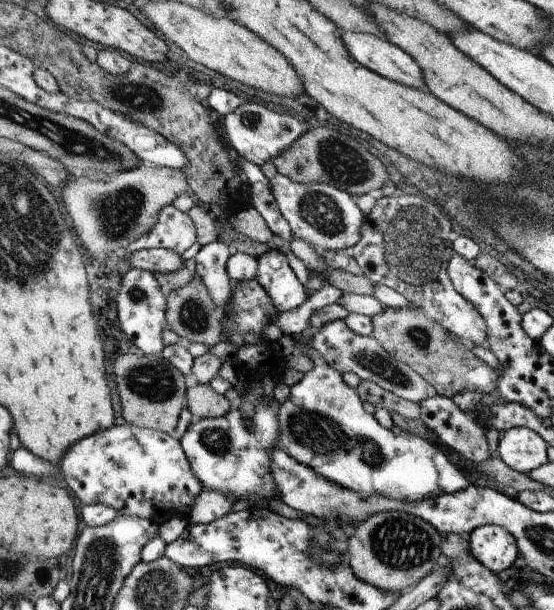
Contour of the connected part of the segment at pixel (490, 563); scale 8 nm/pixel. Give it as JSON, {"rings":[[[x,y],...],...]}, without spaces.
{"rings":[[[484,525],[468,534],[470,554],[490,572],[506,575],[518,558],[514,535],[498,525]]]}

